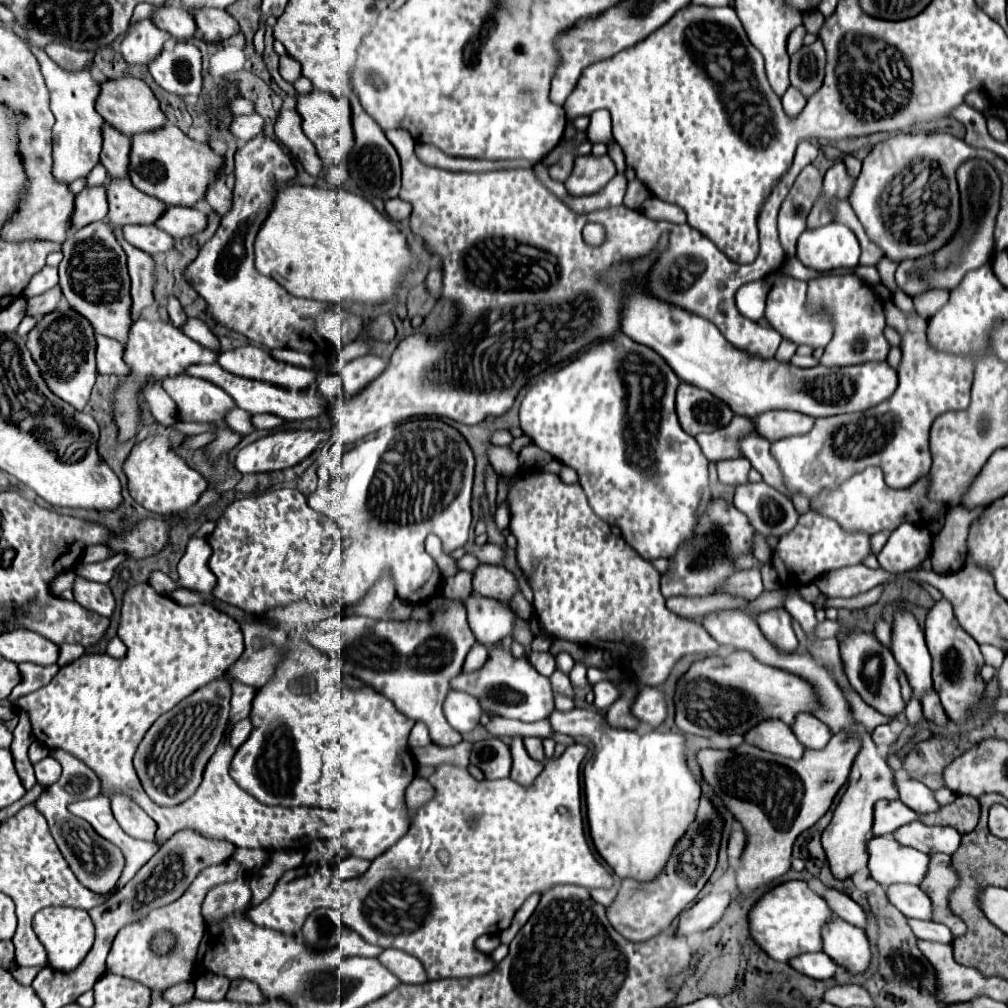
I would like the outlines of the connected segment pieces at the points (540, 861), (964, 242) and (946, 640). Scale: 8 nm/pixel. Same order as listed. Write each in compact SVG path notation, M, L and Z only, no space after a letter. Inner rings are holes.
M573 743L565 749L565 753L557 759L551 759L545 763L545 769L541 771L541 775L537 777L535 785L533 787L521 787L519 783L515 783L513 779L499 779L499 781L475 781L471 777L471 773L467 771L467 767L455 767L455 765L437 765L435 767L435 773L429 777L429 783L435 787L435 797L423 805L409 831L393 845L389 847L383 855L379 855L377 859L373 859L371 867L367 869L365 875L357 877L357 879L351 879L351 881L338 881L331 882L327 879L335 879L333 877L333 869L329 865L323 865L323 867L297 867L297 869L291 869L285 873L285 877L281 877L281 881L277 883L275 887L275 893L271 893L269 899L265 899L261 905L249 909L249 919L261 927L267 927L267 929L277 929L277 931L283 931L283 933L297 933L301 931L303 927L303 921L311 915L313 909L317 907L326 907L340 910L342 916L342 922L349 929L353 929L355 933L359 933L367 943L373 943L373 945L379 945L383 949L399 949L399 951L405 951L413 957L417 957L423 967L425 967L425 973L427 973L427 981L433 981L437 979L437 975L441 979L449 979L449 977L481 977L481 975L487 975L493 967L495 967L495 961L491 961L491 957L479 953L475 949L475 939L485 935L485 933L493 933L497 935L499 931L507 929L511 925L511 919L515 915L515 911L523 905L523 901L531 895L531 893L543 893L545 889L551 889L555 885L563 885L563 883L571 883L571 885L581 885L585 889L597 889L597 887L611 887L613 885L613 875L595 859L595 855L591 853L589 845L587 845L587 839L585 839L585 833L583 833L583 821L581 821L581 785L579 785L579 767L581 767L581 761L583 757L587 755L587 747L581 745L581 743ZM559 805L563 805L567 809L565 815L559 815L557 809Z
M969 159L957 169L957 183L961 193L961 223L951 241L935 253L927 253L919 259L905 259L897 267L897 287L909 297L925 293L927 289L955 289L965 273L973 271L973 249L993 249L993 229L1001 199L1001 179L997 171L985 159Z
M947 599L935 603L933 609L927 613L925 641L933 657L933 689L939 693L949 719L953 719L955 723L965 723L969 713L977 707L979 697L985 689L985 683L979 675L979 669L983 667L983 655L979 651L977 641L971 635L967 635L957 623L951 603Z

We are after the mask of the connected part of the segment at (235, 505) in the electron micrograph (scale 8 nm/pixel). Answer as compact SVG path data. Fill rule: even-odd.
M279 489L237 499L223 511L215 531L207 537L213 549L209 569L217 577L217 587L213 589L213 595L249 613L265 613L267 609L295 603L305 597L315 579L315 571L319 569L319 565L323 565L329 551L339 539L341 531L335 521L313 511L307 505L305 495L297 489Z

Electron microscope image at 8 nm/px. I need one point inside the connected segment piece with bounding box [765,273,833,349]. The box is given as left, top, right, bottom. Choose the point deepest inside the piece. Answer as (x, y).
(786, 313)

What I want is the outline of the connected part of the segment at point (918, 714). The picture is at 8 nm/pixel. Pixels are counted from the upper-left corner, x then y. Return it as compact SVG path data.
M913 697L913 699L907 703L907 707L905 707L905 715L907 715L909 725L917 725L917 723L923 719L923 711L921 711L921 703L919 703L919 699Z

